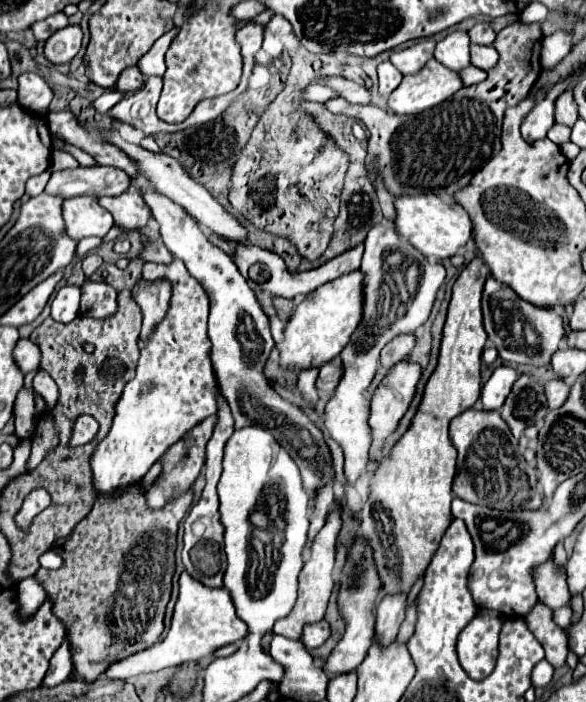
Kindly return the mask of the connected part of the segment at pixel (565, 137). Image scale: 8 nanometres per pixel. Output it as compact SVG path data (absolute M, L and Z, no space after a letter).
M554 123L554 125L552 125L552 129L548 131L548 139L550 139L550 141L554 141L556 145L570 141L570 127L564 127L564 125Z

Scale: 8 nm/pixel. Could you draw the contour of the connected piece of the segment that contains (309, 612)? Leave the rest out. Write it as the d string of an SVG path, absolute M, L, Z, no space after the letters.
M338 509L326 519L326 527L316 535L312 547L310 547L310 559L306 561L306 565L302 567L300 575L298 575L298 599L292 607L292 611L278 619L276 625L274 625L274 633L276 635L282 635L282 637L288 637L288 639L294 639L294 641L300 641L300 635L302 635L302 629L304 625L308 623L316 623L324 617L324 611L326 611L326 605L328 605L328 599L330 599L330 593L332 593L332 567L334 567L334 551L336 551L336 537L338 537L338 531L340 531L340 519L342 515L338 515Z

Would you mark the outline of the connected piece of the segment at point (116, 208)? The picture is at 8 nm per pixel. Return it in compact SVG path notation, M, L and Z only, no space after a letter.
M132 183L128 191L118 197L100 197L100 205L106 207L112 213L114 223L126 231L142 229L152 219L152 213L144 203L136 183Z

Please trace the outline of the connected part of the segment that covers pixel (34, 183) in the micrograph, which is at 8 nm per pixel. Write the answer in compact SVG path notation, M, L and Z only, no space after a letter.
M48 171L30 177L28 183L26 183L26 193L28 193L28 195L38 195L38 193L42 193L44 187L46 187L46 183L48 183L48 179L50 179L50 173L48 173Z

